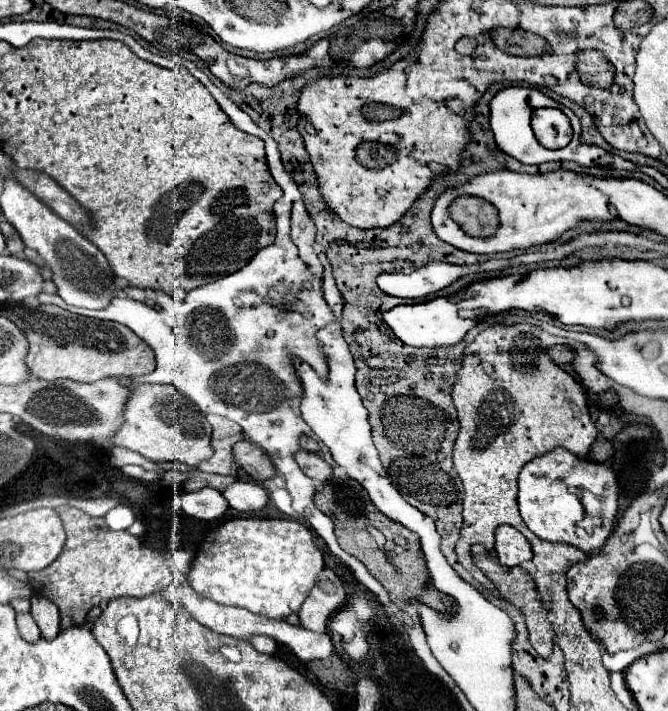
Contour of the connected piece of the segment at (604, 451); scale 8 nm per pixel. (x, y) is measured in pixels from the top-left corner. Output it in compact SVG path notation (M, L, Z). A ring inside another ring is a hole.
M597 438L595 444L591 446L591 452L589 452L589 460L595 460L595 462L607 462L613 454L613 446L609 440L605 438Z

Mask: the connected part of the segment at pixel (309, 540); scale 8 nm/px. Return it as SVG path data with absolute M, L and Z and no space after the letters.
M249 516L227 520L205 538L205 542L199 546L195 554L187 580L197 594L217 604L239 606L253 614L261 614L269 620L287 620L289 614L299 612L311 588L317 584L317 574L321 570L323 570L323 554L317 550L311 532L301 522Z

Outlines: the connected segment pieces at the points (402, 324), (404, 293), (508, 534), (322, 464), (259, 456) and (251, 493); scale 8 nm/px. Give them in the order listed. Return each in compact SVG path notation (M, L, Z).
M437 298L423 304L401 304L383 314L393 334L407 346L443 348L463 342L467 332L445 332L445 316L437 316Z
M489 260L485 264L475 264L475 266L453 266L445 262L431 262L423 268L417 268L411 274L381 274L377 278L377 284L389 296L417 300L447 288L461 276L467 276L473 272L495 272L515 264L517 262L511 262L511 260Z
M499 526L495 530L495 550L503 566L519 566L531 560L531 544L513 526Z
M299 450L295 454L295 460L301 466L301 470L313 480L319 480L319 482L325 484L327 480L333 478L333 468L319 454L313 454L313 452L307 452L307 450Z
M249 440L237 442L233 446L233 456L241 464L241 468L259 482L265 482L265 480L277 476L273 458L263 448L259 448L257 444L251 444Z
M235 482L231 486L227 486L227 490L223 492L225 500L231 504L233 510L237 512L259 512L267 506L269 502L269 494L265 488L259 488L261 484L255 482Z

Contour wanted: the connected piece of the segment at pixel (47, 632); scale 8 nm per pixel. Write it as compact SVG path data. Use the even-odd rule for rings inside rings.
M43 596L31 598L31 616L37 622L43 638L51 640L59 634L59 610L53 602L45 600Z

